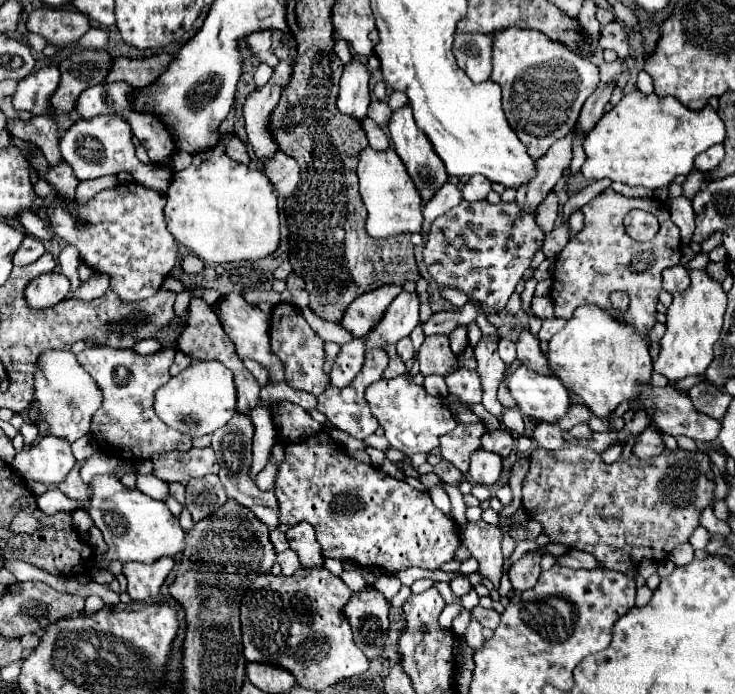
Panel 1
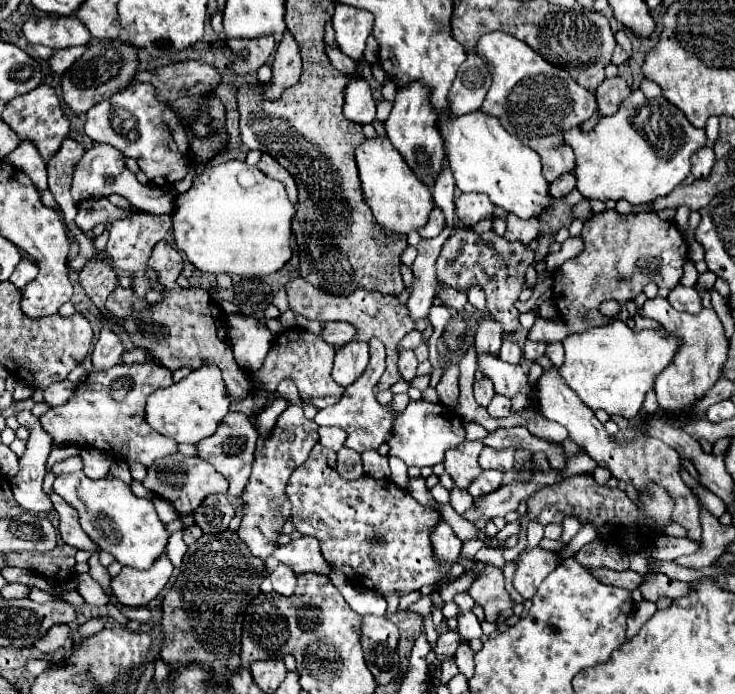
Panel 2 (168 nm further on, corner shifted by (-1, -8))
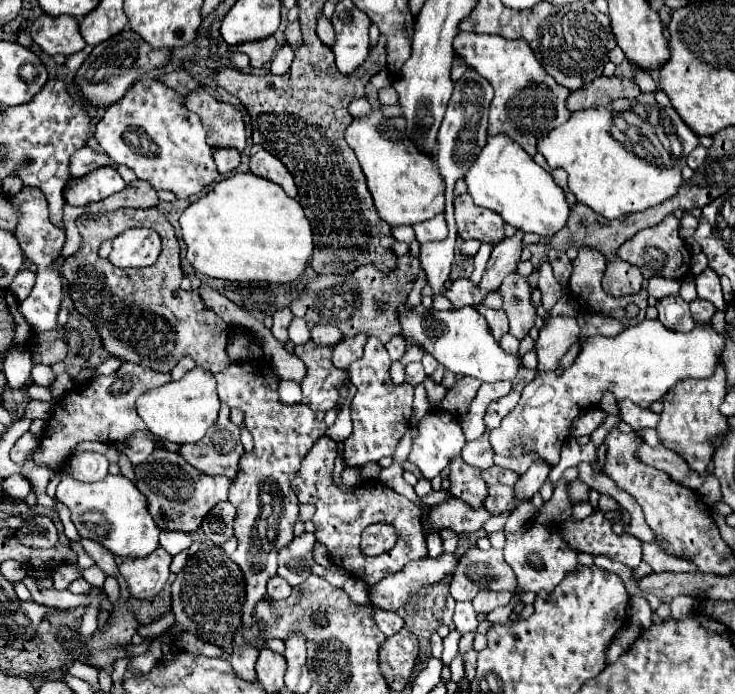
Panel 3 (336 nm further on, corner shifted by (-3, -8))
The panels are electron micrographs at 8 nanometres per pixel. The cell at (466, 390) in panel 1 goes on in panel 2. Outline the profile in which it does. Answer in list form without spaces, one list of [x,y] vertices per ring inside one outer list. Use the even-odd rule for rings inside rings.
[[[484,377],[484,379],[480,379],[480,381],[474,383],[474,399],[476,399],[478,405],[488,407],[488,403],[492,401],[492,397],[494,397],[494,387],[490,385],[490,379]]]

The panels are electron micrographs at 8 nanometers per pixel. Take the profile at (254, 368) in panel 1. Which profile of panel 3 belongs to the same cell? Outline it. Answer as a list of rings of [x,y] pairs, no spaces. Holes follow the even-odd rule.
[[[312,339],[296,345],[294,353],[306,365],[306,379],[300,384],[302,403],[314,411],[328,411],[338,405],[340,387],[348,387],[348,373],[332,365],[332,349],[318,347]]]

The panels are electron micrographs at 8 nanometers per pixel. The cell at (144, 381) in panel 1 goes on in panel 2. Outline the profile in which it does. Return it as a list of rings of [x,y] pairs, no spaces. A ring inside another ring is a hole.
[[[134,363],[134,365],[114,365],[106,373],[90,373],[84,383],[80,383],[68,403],[50,407],[42,417],[42,429],[52,435],[54,443],[76,443],[86,449],[106,451],[110,455],[120,455],[134,459],[142,465],[152,465],[156,459],[176,453],[176,441],[162,437],[150,425],[144,423],[144,405],[152,391],[158,387],[168,387],[172,383],[172,371],[158,363]]]

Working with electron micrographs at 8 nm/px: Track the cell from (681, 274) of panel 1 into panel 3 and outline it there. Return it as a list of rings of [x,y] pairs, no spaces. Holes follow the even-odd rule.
[[[694,299],[690,301],[690,313],[692,313],[692,319],[696,323],[710,323],[712,315],[714,315],[716,307],[710,303],[710,301],[704,301],[704,299]]]

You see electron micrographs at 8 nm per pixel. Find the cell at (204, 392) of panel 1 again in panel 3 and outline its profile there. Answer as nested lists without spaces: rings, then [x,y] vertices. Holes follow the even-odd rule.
[[[194,367],[180,381],[170,381],[162,387],[150,389],[136,401],[138,415],[146,423],[148,431],[164,441],[174,443],[196,443],[204,437],[208,427],[216,423],[220,411],[220,399],[216,395],[216,379],[206,369]]]

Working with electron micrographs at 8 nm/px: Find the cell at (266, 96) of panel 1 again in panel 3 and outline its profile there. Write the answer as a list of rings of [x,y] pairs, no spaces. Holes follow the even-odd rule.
[[[294,21],[294,23],[288,23],[286,31],[284,31],[284,37],[286,37],[286,43],[296,51],[300,45],[302,45],[302,33],[300,33],[300,23]]]

